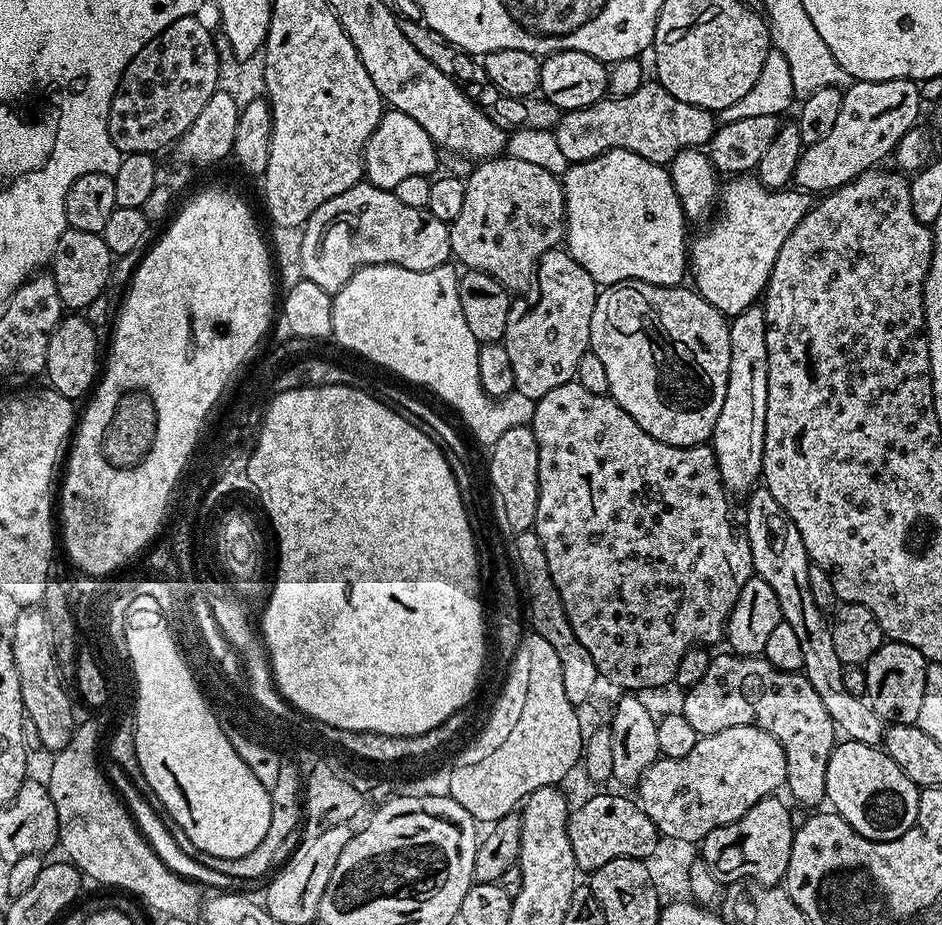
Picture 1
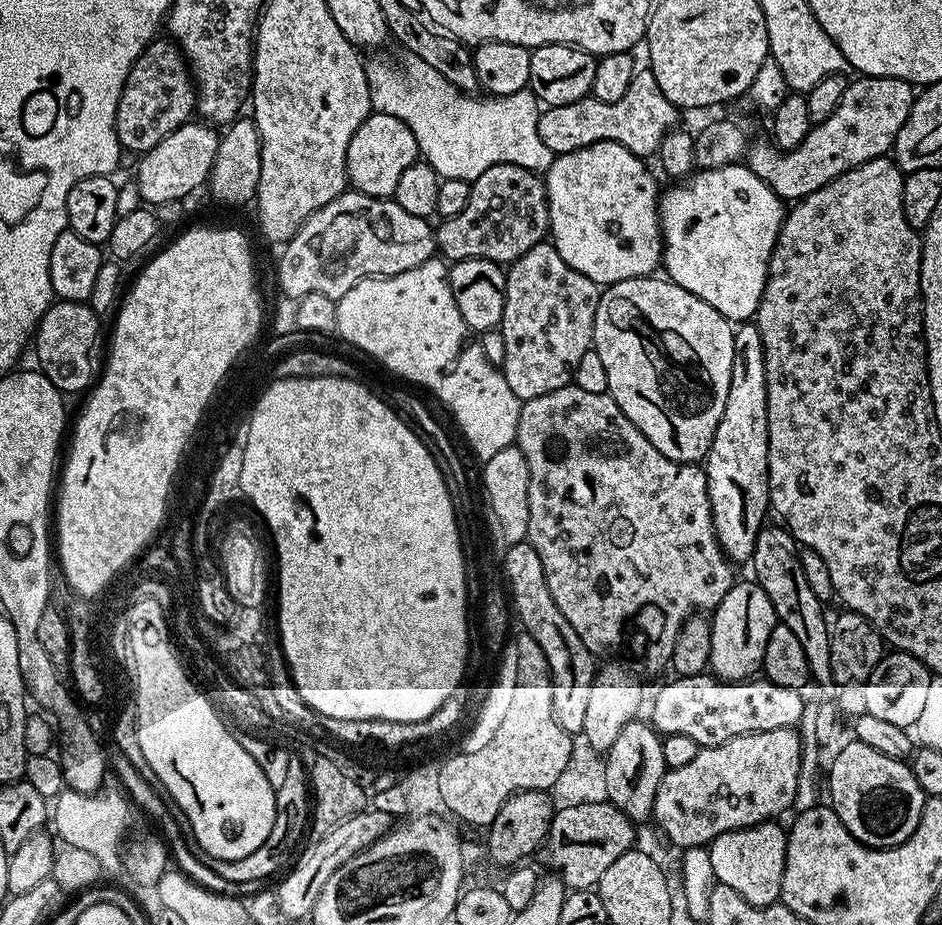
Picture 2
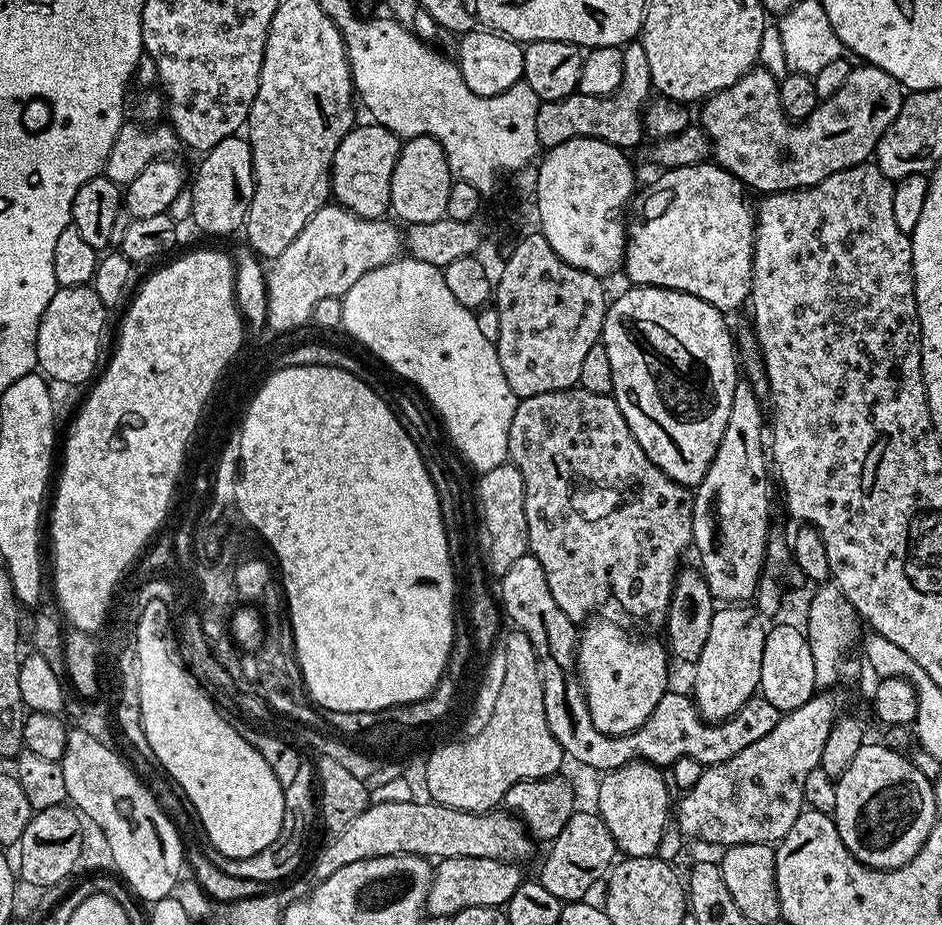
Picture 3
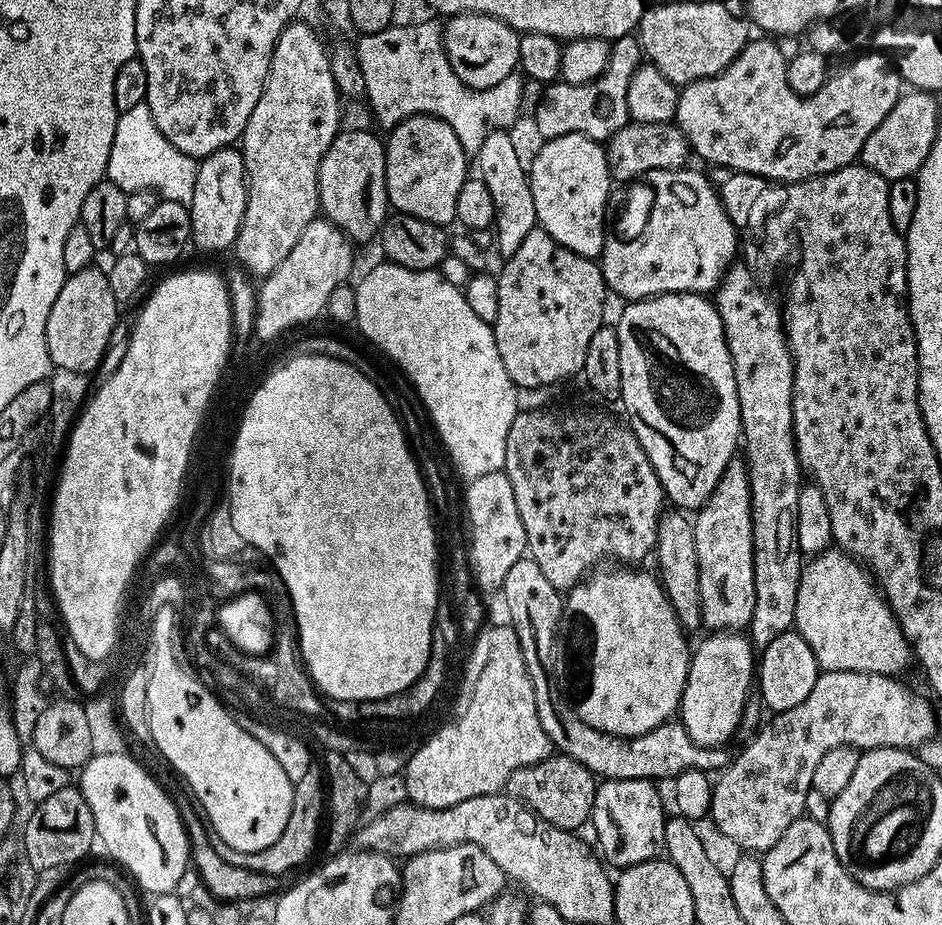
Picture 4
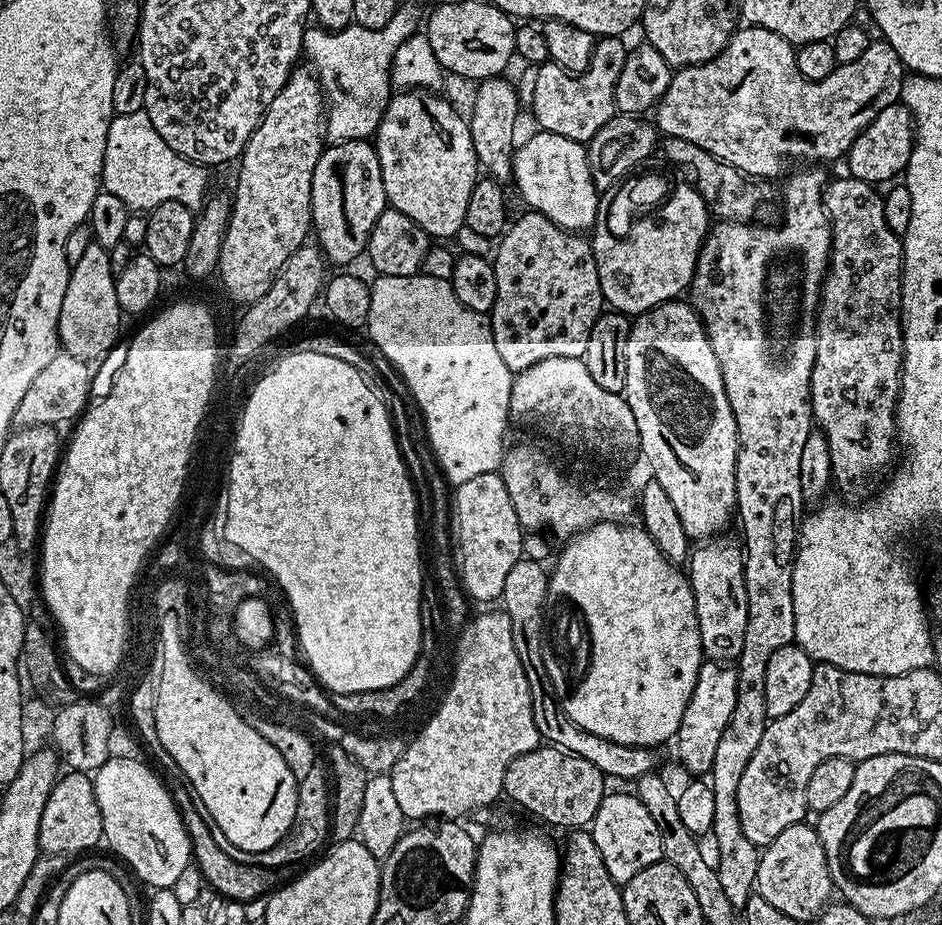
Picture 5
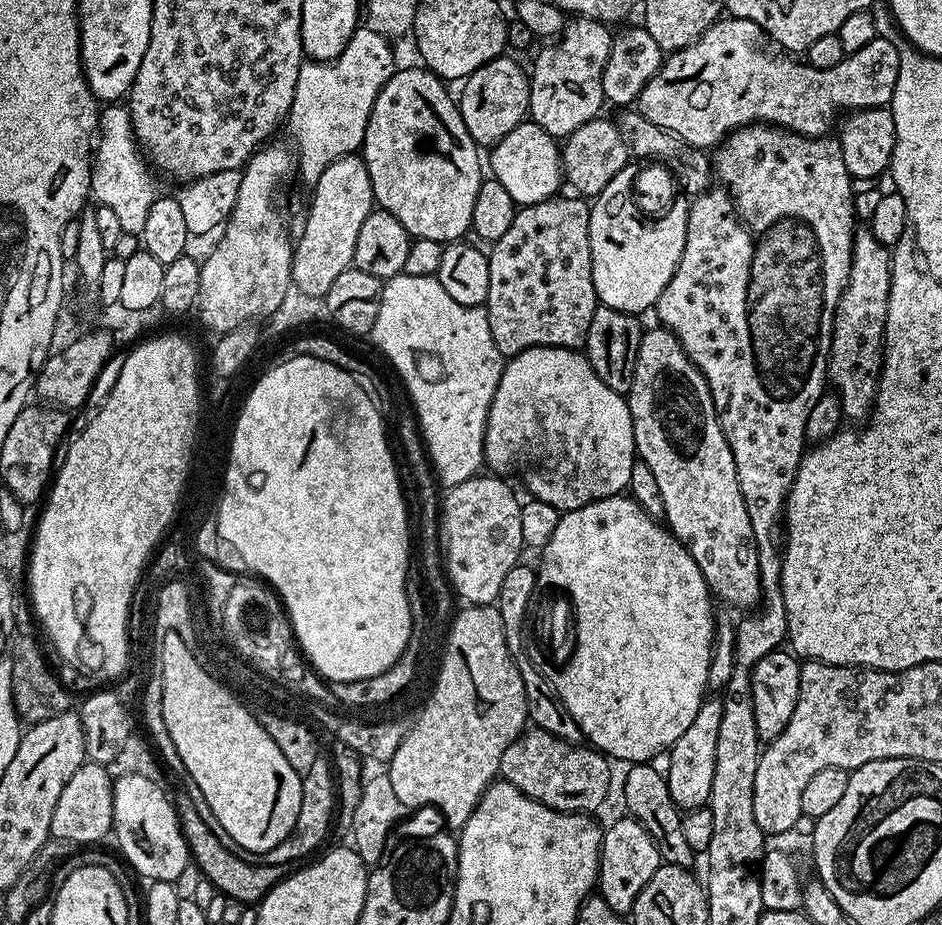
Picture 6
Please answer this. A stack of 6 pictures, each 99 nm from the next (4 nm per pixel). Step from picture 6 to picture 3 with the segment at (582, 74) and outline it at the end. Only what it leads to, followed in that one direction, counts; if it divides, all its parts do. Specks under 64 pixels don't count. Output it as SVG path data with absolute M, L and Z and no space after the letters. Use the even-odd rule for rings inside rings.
M638 42L623 45L622 86L612 96L581 96L573 94L561 100L545 100L538 110L536 129L541 149L547 150L579 136L605 140L615 148L631 150L646 133L642 127L645 107L653 95L650 62L646 62L646 46Z

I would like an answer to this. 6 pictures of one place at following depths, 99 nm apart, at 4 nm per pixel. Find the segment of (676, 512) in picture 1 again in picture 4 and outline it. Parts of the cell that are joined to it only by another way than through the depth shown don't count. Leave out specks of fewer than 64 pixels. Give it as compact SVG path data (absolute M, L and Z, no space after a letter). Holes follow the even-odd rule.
M576 408L573 412L524 412L517 411L514 422L510 422L510 434L506 434L506 458L502 471L510 478L510 486L514 486L514 503L518 505L518 515L522 517L522 530L526 530L527 555L546 574L550 586L561 590L579 584L585 576L597 567L603 556L613 556L616 562L636 562L644 555L651 553L656 546L658 522L666 508L664 487L660 484L658 474L638 438L631 427L623 419L615 420L608 412L599 412L596 408Z

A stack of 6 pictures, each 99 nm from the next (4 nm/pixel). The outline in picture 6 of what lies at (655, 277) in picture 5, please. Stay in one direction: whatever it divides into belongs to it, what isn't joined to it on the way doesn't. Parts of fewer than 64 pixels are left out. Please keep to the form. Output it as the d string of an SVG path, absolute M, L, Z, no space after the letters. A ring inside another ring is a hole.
M631 167L618 170L614 178L603 188L590 204L590 254L592 255L592 277L597 301L603 307L613 308L619 312L641 314L651 309L658 302L662 290L674 278L674 270L682 258L686 246L686 226L688 225L689 201L684 198L673 200L670 210L657 223L640 221L632 204L629 204L628 193L631 188Z

